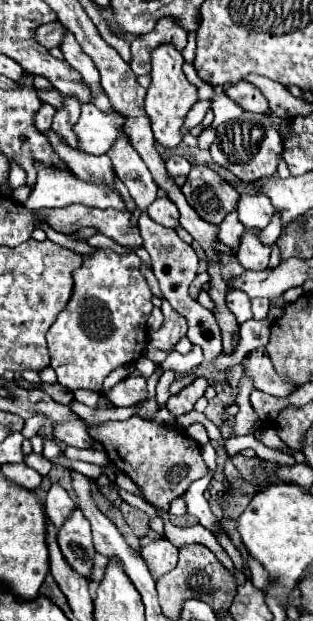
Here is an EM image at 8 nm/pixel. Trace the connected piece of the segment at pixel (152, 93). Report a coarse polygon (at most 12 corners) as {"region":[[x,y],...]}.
{"region":[[171,44],[151,52],[145,112],[155,140],[181,142],[197,102],[183,56]]}

